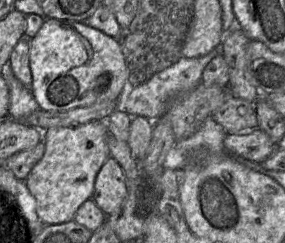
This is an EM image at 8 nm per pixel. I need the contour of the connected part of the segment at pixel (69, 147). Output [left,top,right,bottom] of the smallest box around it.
[25,120,110,225]

